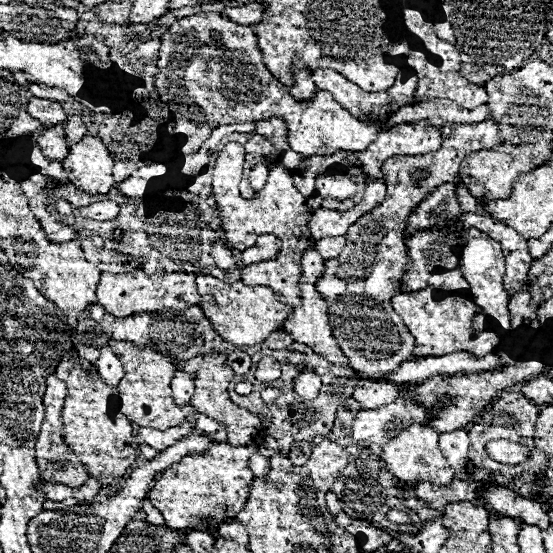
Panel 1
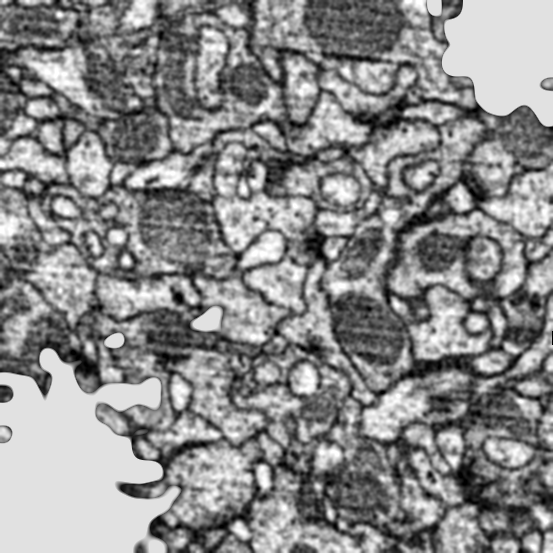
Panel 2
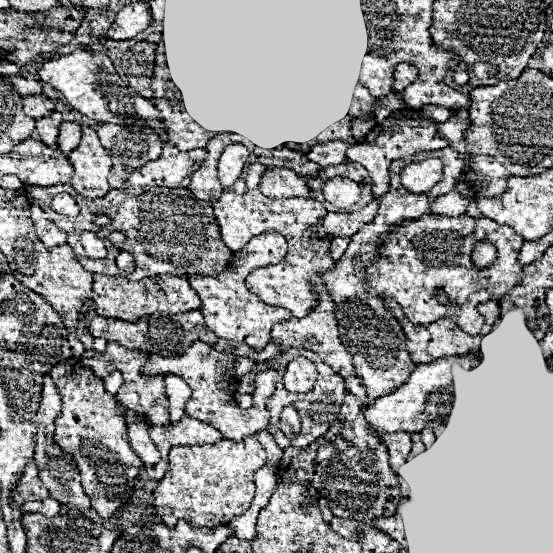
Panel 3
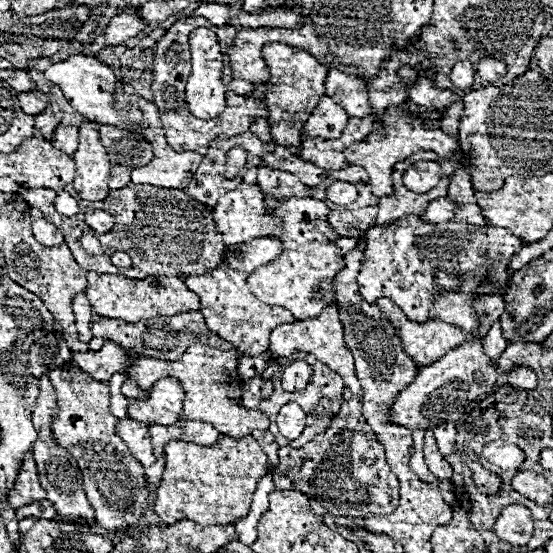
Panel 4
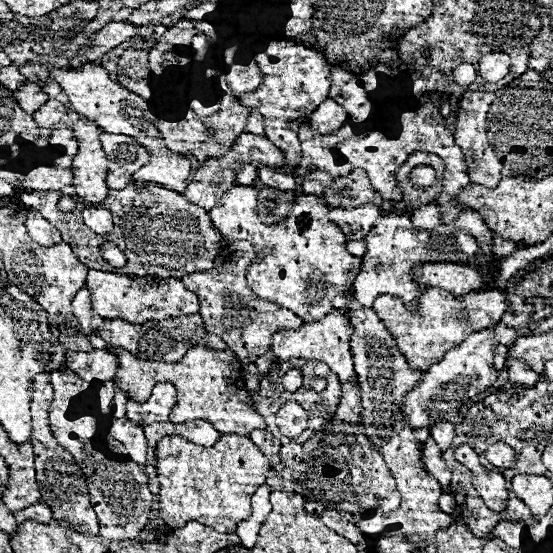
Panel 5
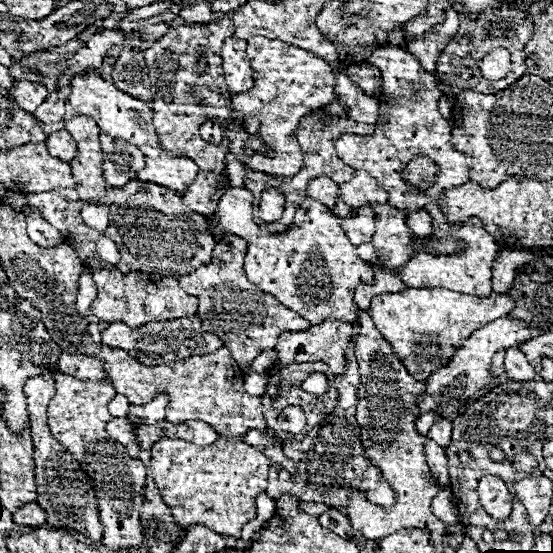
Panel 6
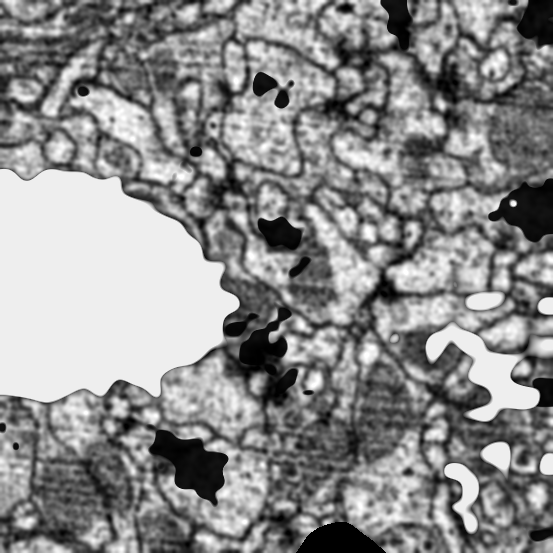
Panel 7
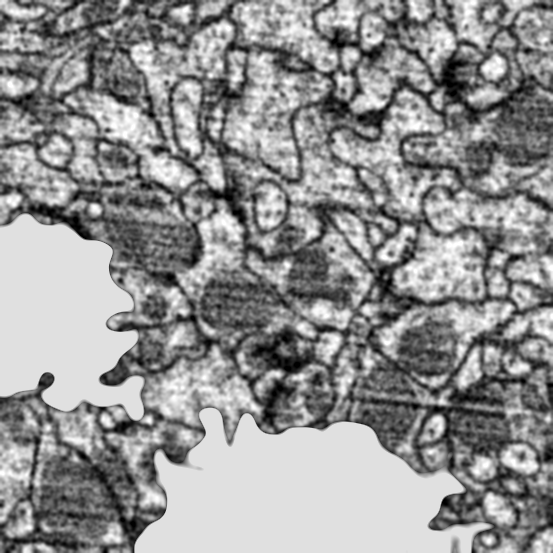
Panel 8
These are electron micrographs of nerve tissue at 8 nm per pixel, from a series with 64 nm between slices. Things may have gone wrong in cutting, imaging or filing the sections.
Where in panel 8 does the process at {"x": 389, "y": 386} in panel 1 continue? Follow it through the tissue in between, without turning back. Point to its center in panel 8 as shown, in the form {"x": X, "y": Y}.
{"x": 325, "y": 351}

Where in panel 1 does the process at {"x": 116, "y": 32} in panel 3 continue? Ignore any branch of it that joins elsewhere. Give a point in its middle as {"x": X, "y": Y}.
{"x": 150, "y": 5}

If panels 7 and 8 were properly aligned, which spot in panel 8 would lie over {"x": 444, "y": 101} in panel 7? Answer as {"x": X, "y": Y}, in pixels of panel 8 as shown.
{"x": 444, "y": 101}

